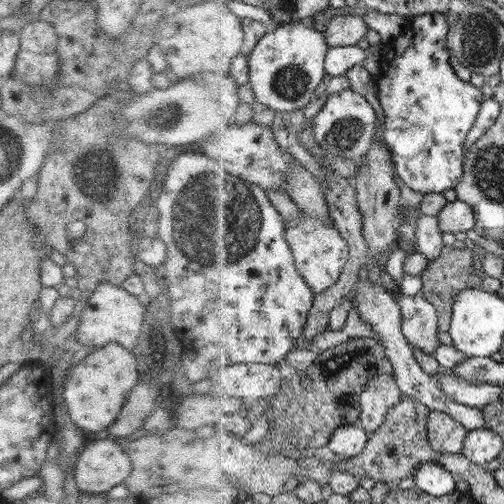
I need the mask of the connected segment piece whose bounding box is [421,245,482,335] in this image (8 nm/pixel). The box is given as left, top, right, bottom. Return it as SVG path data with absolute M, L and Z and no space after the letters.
M446 245L442 255L430 261L421 278L424 283L422 293L437 307L440 314L440 331L448 335L452 328L455 305L461 292L467 289L479 289L482 285L482 279L474 269L474 255L468 248L458 249L453 245Z

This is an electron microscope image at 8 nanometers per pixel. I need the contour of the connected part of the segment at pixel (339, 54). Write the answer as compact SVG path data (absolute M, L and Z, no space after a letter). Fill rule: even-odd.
M382 41L368 49L362 49L358 45L331 47L327 58L327 73L334 77L347 76L352 68L358 64L365 64L370 53L383 52L385 46L386 43Z

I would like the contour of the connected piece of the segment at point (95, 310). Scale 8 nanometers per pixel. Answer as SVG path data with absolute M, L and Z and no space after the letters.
M102 282L82 310L76 330L78 346L89 346L96 350L108 342L118 342L129 352L138 352L137 341L144 324L143 315L145 314L145 306L142 302L142 297L129 294L124 286L119 288L110 282Z

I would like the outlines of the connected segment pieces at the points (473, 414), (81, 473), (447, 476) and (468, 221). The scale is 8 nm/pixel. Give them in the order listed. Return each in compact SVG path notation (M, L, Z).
M370 278L363 281L361 288L357 290L354 306L358 309L358 313L364 322L374 324L372 325L373 330L381 337L380 340L387 347L387 355L391 357L392 362L395 364L395 376L400 388L408 395L418 398L431 410L446 412L454 416L461 424L467 425L469 429L486 429L487 421L480 408L461 404L458 400L448 396L448 392L444 392L444 388L441 386L441 379L425 372L416 360L413 346L411 346L404 333L405 313L397 300L397 291L394 288L388 288L383 282L382 284L372 282Z
M88 438L74 468L74 478L81 494L108 492L132 472L128 453L123 446L108 438Z
M426 462L416 470L414 480L423 491L434 496L446 496L458 489L458 480L439 462Z
M459 198L448 202L439 212L438 219L444 232L466 232L478 225L475 219L475 209L467 201Z

